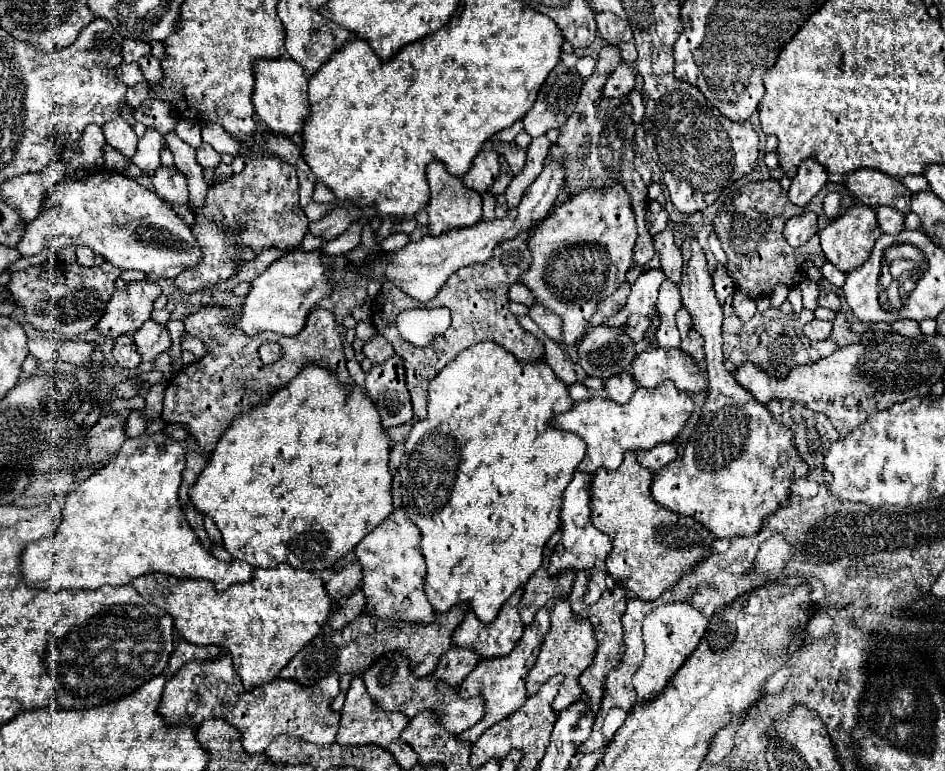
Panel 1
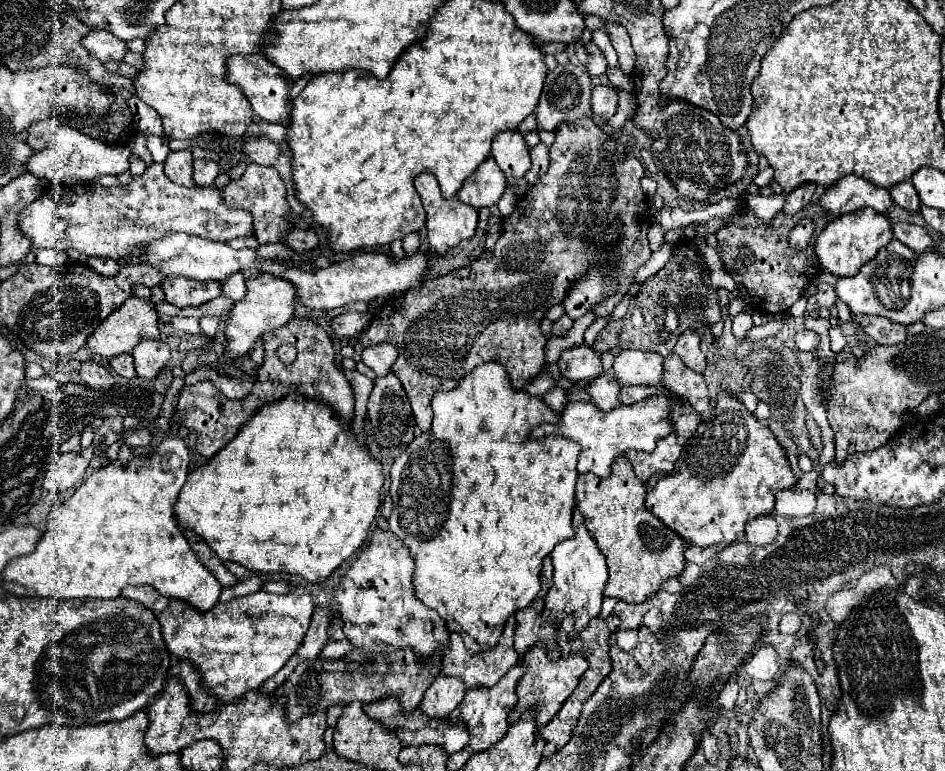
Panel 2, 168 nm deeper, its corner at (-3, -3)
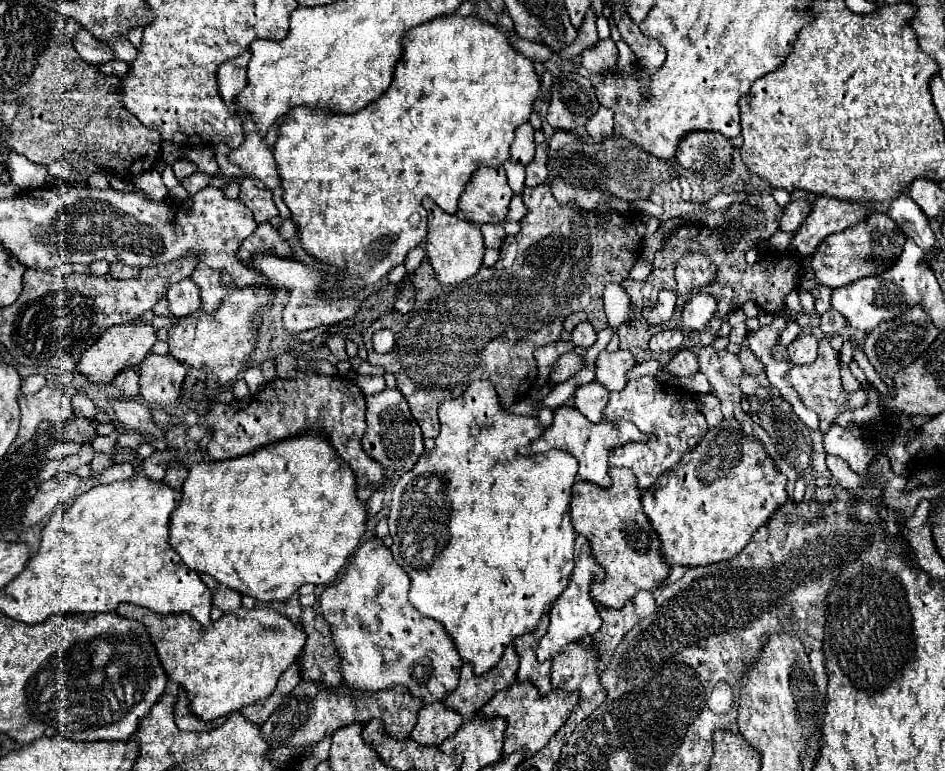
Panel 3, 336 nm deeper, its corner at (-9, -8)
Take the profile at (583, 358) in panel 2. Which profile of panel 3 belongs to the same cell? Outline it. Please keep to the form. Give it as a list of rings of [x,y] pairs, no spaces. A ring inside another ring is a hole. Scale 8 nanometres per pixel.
[[[569,352],[569,354],[563,354],[557,358],[555,366],[553,366],[553,372],[551,372],[551,382],[559,384],[559,382],[565,382],[569,380],[573,374],[577,374],[579,370],[583,368],[583,362],[577,354]]]

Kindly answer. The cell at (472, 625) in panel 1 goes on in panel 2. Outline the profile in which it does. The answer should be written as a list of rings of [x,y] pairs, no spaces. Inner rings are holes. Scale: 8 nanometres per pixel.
[[[511,615],[505,623],[505,631],[501,633],[501,639],[497,643],[497,647],[489,649],[489,651],[481,651],[477,655],[469,655],[463,639],[453,631],[449,635],[449,651],[445,653],[443,657],[443,667],[441,667],[441,675],[449,675],[449,677],[459,677],[465,681],[467,689],[471,687],[479,687],[479,685],[495,685],[517,661],[519,661],[519,655],[513,647],[513,631],[515,631],[515,615]]]

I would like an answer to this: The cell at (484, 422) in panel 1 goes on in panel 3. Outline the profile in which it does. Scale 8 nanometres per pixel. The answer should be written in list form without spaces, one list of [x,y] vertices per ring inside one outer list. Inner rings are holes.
[[[475,380],[469,388],[455,400],[447,400],[439,406],[439,422],[441,434],[435,440],[433,450],[425,450],[413,470],[405,472],[399,482],[393,486],[391,504],[389,504],[389,534],[393,538],[391,552],[399,566],[411,578],[409,600],[411,604],[427,618],[433,618],[443,624],[445,632],[451,636],[459,656],[463,662],[473,666],[473,674],[485,674],[487,670],[495,668],[503,656],[503,650],[517,638],[527,632],[533,632],[539,626],[539,620],[551,612],[557,596],[567,588],[569,576],[573,572],[573,544],[575,544],[575,530],[571,524],[569,502],[571,502],[571,486],[577,476],[577,460],[561,450],[551,450],[535,456],[519,456],[517,448],[527,446],[529,442],[537,440],[543,434],[543,426],[533,416],[515,416],[503,412],[495,388],[487,380]]]

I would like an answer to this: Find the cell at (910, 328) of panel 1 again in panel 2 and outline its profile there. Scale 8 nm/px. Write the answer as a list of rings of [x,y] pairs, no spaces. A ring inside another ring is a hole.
[[[861,315],[861,317],[855,317],[861,325],[863,325],[863,329],[865,329],[865,333],[869,335],[869,337],[873,337],[879,345],[883,343],[883,345],[895,345],[895,343],[899,343],[899,341],[905,341],[907,339],[907,325],[895,325],[895,323],[891,323],[891,319],[885,319],[885,317],[865,317],[865,315]]]

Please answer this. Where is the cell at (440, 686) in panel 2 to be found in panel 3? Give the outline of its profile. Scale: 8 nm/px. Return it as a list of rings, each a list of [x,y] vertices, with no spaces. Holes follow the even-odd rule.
[[[443,702],[429,704],[419,710],[417,724],[411,730],[411,740],[423,746],[439,746],[445,738],[453,736],[461,724],[463,718]]]

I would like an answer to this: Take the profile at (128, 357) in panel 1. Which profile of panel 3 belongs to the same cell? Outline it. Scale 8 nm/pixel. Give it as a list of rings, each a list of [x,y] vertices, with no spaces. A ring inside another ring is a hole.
[[[125,368],[113,380],[113,386],[119,388],[119,394],[133,398],[139,394],[139,368]]]

